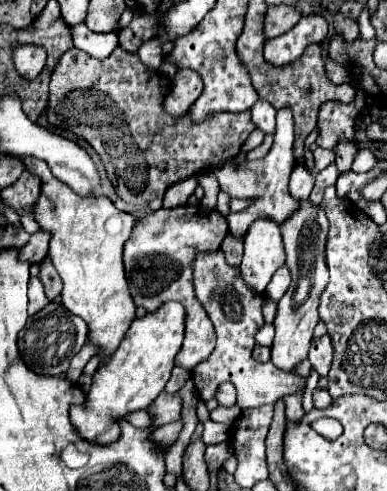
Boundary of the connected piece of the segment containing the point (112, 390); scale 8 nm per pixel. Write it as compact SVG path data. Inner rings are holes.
M165 303L159 311L147 313L131 323L119 349L99 363L87 399L81 405L69 407L69 419L81 439L95 445L111 445L121 437L117 421L129 413L149 407L157 395L165 389L171 369L175 367L175 355L181 349L185 333L185 309L181 303Z

